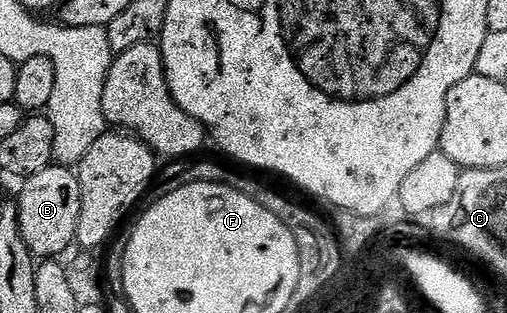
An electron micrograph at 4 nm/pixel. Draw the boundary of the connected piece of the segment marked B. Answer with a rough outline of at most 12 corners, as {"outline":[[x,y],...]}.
{"outline":[[53,164],[22,183],[21,236],[39,260],[75,242],[79,175]]}

